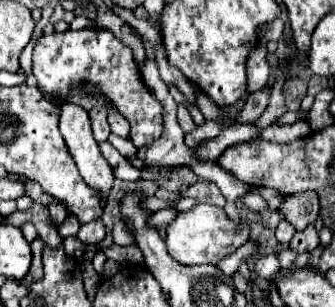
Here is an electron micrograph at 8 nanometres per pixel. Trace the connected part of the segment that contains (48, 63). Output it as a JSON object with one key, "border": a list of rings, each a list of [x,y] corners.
{"border":[[[81,29],[43,35],[33,51],[33,75],[43,91],[65,95],[71,87],[87,83],[89,89],[97,87],[119,109],[131,125],[131,141],[135,147],[147,147],[161,137],[163,105],[145,85],[137,71],[133,53],[107,29]]]}

